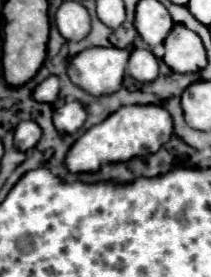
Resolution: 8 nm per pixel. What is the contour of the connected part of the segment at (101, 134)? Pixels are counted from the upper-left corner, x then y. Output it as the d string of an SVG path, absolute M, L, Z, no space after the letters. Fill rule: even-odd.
M126 105L110 119L88 129L66 153L64 165L70 173L96 173L102 165L126 163L132 157L156 153L172 137L172 119L164 107L158 105Z

